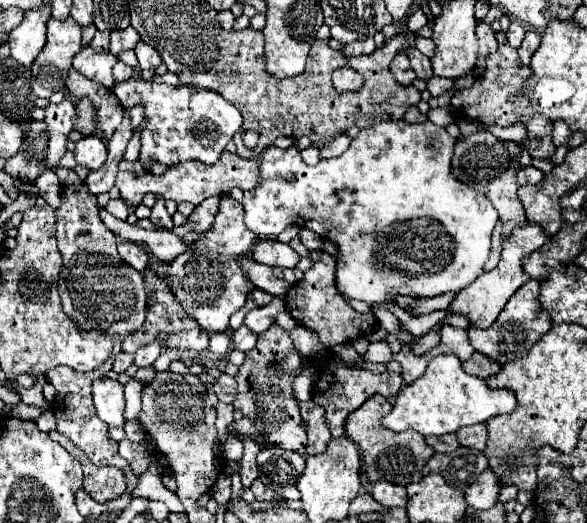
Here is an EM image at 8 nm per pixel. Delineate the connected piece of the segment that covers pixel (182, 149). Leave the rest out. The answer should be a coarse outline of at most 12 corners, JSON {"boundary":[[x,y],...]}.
{"boundary":[[129,79],[143,105],[139,163],[215,165],[241,129],[219,93]]}

